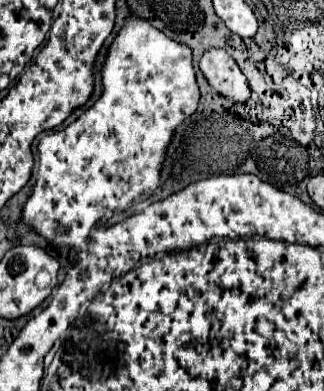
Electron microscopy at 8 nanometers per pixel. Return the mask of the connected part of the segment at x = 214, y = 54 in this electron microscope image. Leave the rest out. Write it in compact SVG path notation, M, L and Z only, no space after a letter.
M210 49L200 59L200 69L208 83L226 99L246 103L252 95L252 89L246 81L246 75L240 71L236 61L224 49Z

